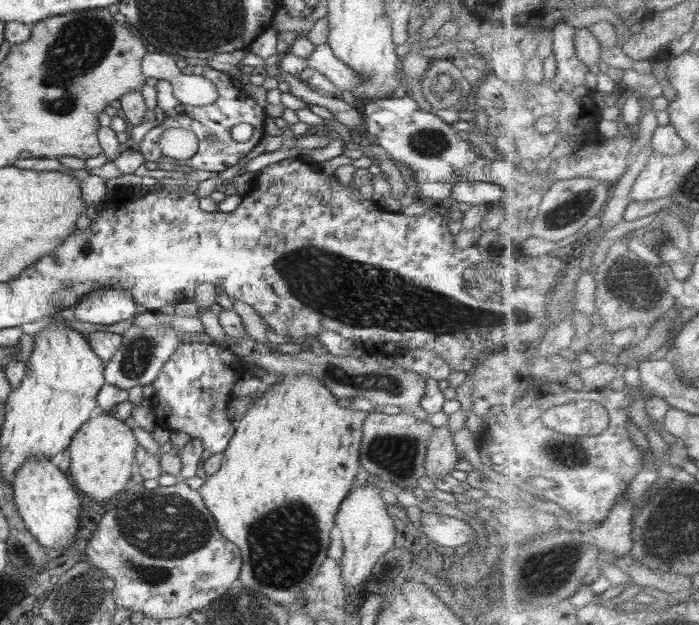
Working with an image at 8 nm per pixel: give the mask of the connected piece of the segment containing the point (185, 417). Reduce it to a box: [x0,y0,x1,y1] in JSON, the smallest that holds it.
[151,343,247,459]

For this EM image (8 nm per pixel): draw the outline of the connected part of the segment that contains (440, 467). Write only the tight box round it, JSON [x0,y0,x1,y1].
[424,426,458,476]

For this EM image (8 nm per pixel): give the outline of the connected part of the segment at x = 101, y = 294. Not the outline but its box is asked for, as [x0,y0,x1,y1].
[72,288,141,325]

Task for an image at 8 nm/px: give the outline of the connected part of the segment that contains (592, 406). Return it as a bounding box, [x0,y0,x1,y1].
[545,399,611,437]

